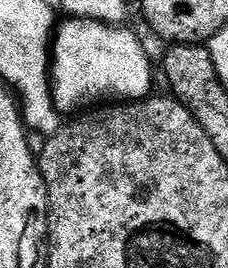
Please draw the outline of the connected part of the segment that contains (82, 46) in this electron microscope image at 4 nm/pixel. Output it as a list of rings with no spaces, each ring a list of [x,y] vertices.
[[[95,19],[65,20],[67,23],[57,28],[52,39],[52,70],[50,72],[50,92],[59,115],[70,117],[79,109],[90,109],[103,101],[141,101],[151,94],[156,67],[150,64],[146,47],[129,31],[126,25],[111,25]]]

